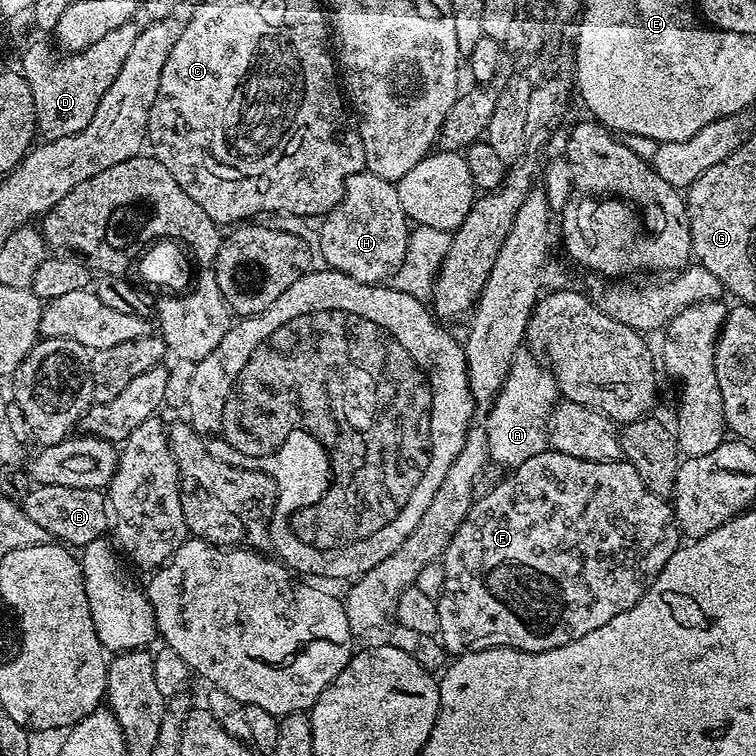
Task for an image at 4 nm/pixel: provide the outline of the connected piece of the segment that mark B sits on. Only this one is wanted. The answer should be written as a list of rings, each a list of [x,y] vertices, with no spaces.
[[[41,484],[29,491],[22,501],[25,514],[36,519],[57,541],[65,545],[83,546],[101,539],[104,531],[110,528],[110,508],[106,496],[98,488],[75,488],[74,486],[58,486],[57,484]]]

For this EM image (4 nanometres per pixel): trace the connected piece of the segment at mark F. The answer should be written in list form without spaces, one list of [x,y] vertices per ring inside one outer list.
[[[545,450],[534,454],[534,458],[526,458],[526,462],[515,465],[511,472],[512,476],[506,477],[501,484],[494,485],[485,496],[483,493],[475,501],[468,519],[460,527],[460,531],[442,557],[445,580],[443,591],[438,597],[440,605],[438,639],[443,642],[446,650],[453,657],[491,648],[545,652],[554,650],[558,646],[566,646],[578,638],[586,638],[590,630],[598,630],[598,626],[606,626],[610,618],[618,618],[618,614],[633,608],[648,593],[658,574],[662,574],[666,562],[670,562],[670,558],[682,544],[682,533],[679,524],[676,523],[673,505],[665,497],[654,494],[654,490],[648,488],[646,481],[627,459],[590,462],[582,458],[570,458],[570,454]]]

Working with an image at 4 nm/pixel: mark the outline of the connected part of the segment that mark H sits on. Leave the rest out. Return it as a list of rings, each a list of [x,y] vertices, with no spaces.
[[[370,171],[349,178],[340,205],[323,217],[321,224],[318,246],[324,250],[327,267],[363,284],[383,285],[406,258],[410,221],[398,202],[396,185]]]

